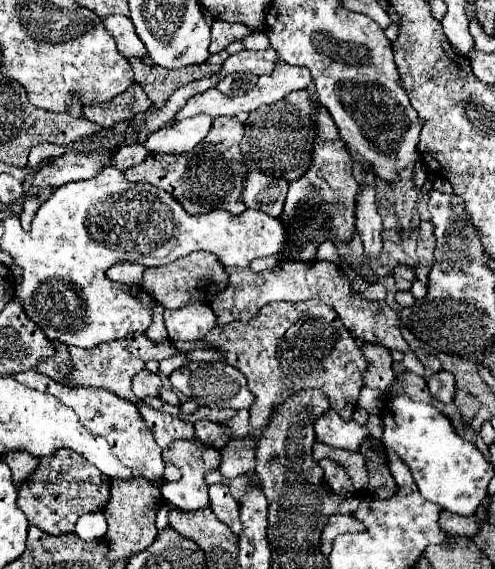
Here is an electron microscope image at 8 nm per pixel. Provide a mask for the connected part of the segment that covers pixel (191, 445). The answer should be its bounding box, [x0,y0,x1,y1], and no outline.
[163,440,221,510]

